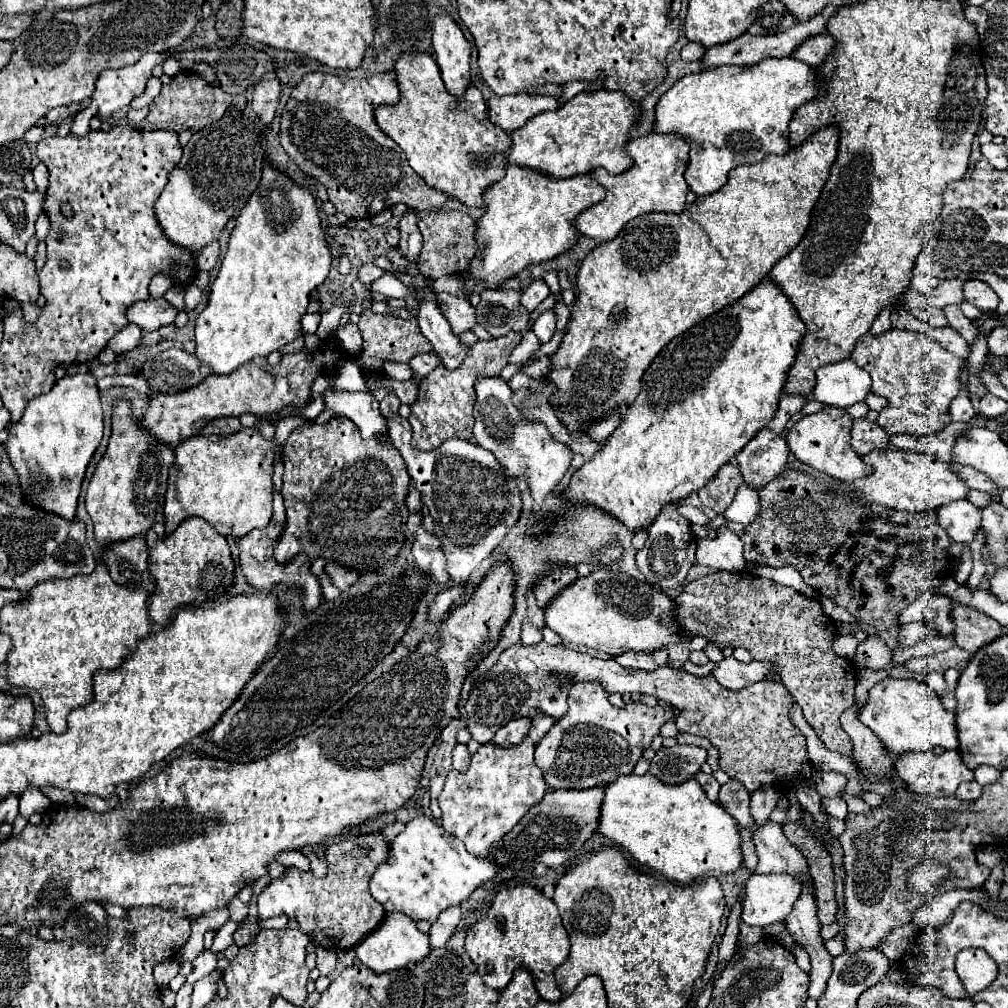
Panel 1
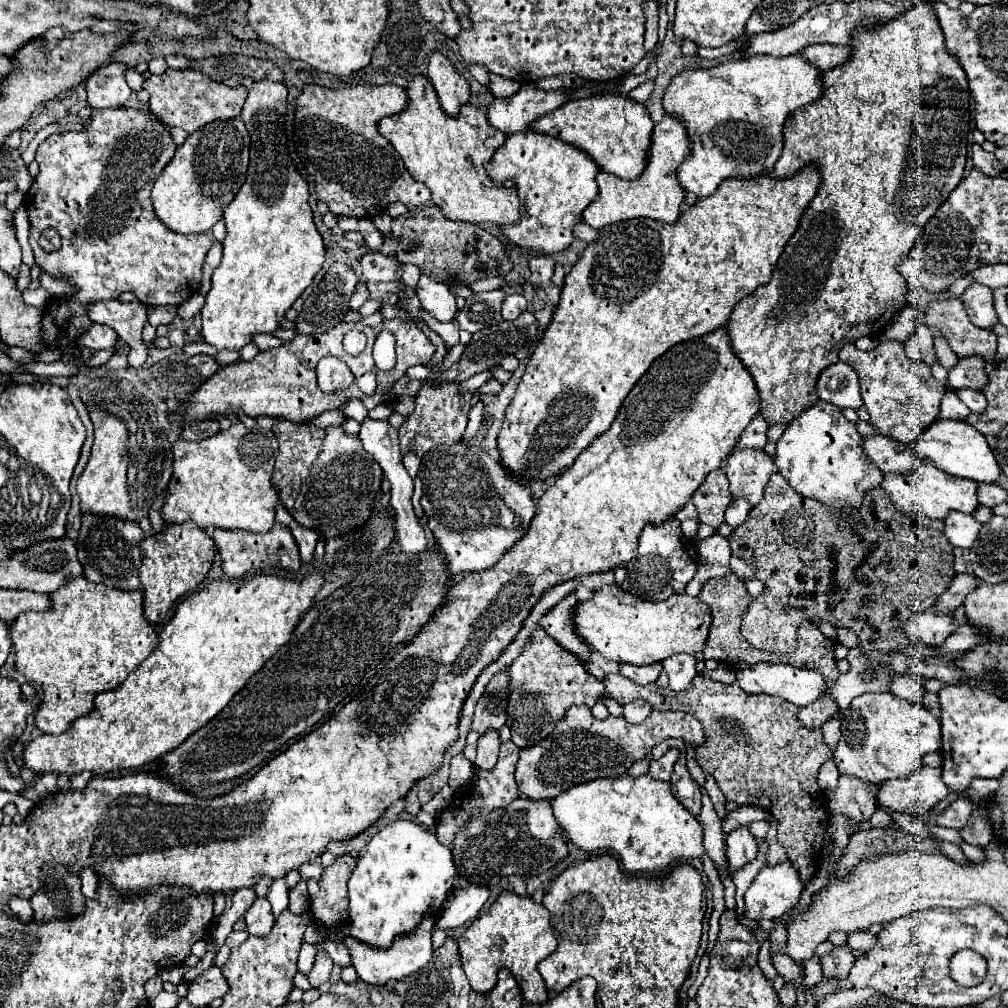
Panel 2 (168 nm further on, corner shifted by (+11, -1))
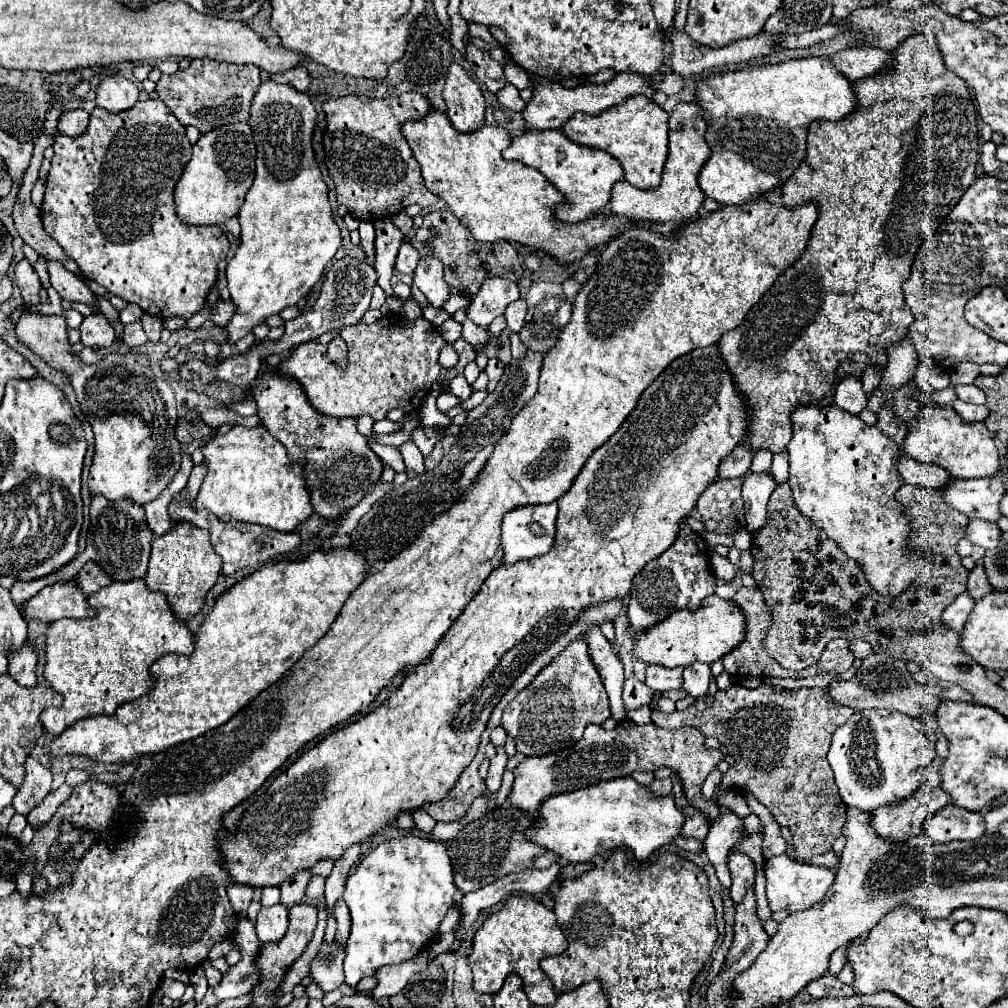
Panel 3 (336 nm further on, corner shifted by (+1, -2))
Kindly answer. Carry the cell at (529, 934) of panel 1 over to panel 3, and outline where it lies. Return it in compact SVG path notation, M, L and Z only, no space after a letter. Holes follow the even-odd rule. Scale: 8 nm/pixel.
M528 894L508 898L502 910L490 914L474 934L472 954L468 956L472 968L474 990L480 994L496 994L504 978L514 972L524 982L524 992L534 1006L550 1006L556 1002L556 992L550 978L540 970L538 962L546 956L556 956L566 950L566 938L550 908Z

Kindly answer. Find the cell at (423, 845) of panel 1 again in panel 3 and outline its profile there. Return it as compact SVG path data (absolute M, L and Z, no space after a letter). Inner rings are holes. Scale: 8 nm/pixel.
M408 834L364 854L346 880L344 890L344 900L352 916L344 982L356 986L360 978L374 976L382 966L414 958L438 934L438 926L452 906L456 892L450 856L442 842Z

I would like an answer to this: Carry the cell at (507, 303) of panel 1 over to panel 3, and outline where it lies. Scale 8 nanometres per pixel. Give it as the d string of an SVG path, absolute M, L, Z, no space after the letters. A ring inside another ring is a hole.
M488 278L482 288L478 290L478 294L472 298L472 304L468 306L466 314L472 322L476 322L482 328L488 328L490 322L504 314L508 304L516 302L520 298L518 294L518 286L512 280L506 278Z

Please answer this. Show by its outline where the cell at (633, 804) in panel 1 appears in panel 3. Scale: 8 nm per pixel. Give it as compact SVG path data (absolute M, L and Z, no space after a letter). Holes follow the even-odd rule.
M624 776L546 798L534 812L524 836L554 852L562 862L588 862L592 856L620 846L630 848L636 860L646 860L662 844L680 836L682 824L684 816L676 810L672 796L656 798L648 786L640 786L632 776Z

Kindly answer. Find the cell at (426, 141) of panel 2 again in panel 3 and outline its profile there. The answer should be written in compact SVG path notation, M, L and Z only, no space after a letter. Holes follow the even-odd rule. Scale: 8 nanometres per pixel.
M430 110L428 116L424 116L418 122L406 122L402 126L402 134L414 152L414 158L418 160L422 168L422 176L426 182L426 188L436 192L450 208L452 212L462 220L462 224L472 232L474 240L478 242L518 242L524 246L532 246L534 250L544 250L560 264L576 264L586 256L590 250L606 248L612 238L616 238L628 224L638 224L630 218L622 218L618 214L594 214L592 218L568 224L556 220L556 206L564 202L564 196L548 182L546 176L542 176L538 170L532 170L524 164L506 162L502 158L502 150L512 142L510 134L498 126L484 124L480 130L472 134L462 134L452 128L446 114L440 114L436 110Z

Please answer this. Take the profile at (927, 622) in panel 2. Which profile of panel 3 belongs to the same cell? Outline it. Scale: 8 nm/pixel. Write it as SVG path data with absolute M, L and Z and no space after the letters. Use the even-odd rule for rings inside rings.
M964 592L964 594L960 594L960 596L944 610L942 620L944 620L944 624L950 626L952 630L960 632L962 626L964 626L964 622L968 620L972 608L974 608L974 600L972 600L972 596L970 596L968 592Z

